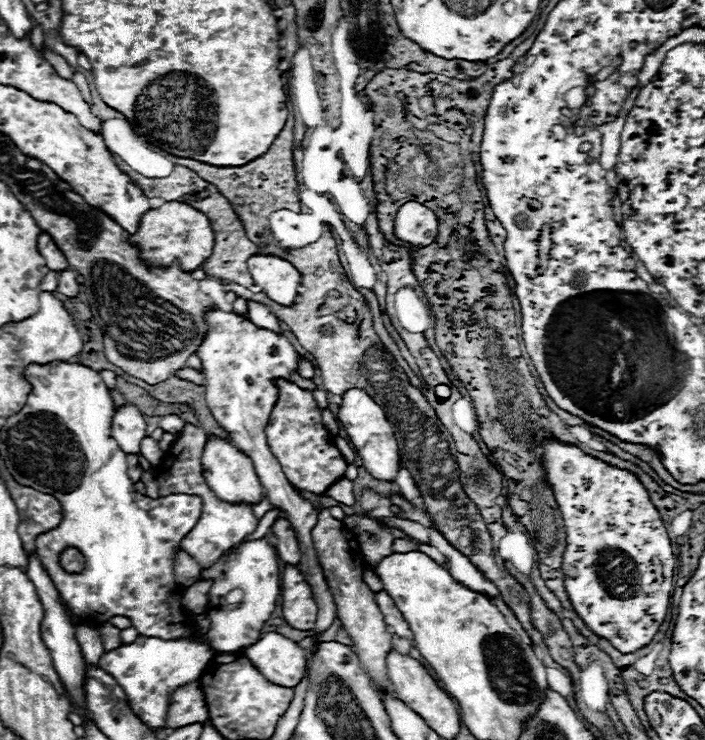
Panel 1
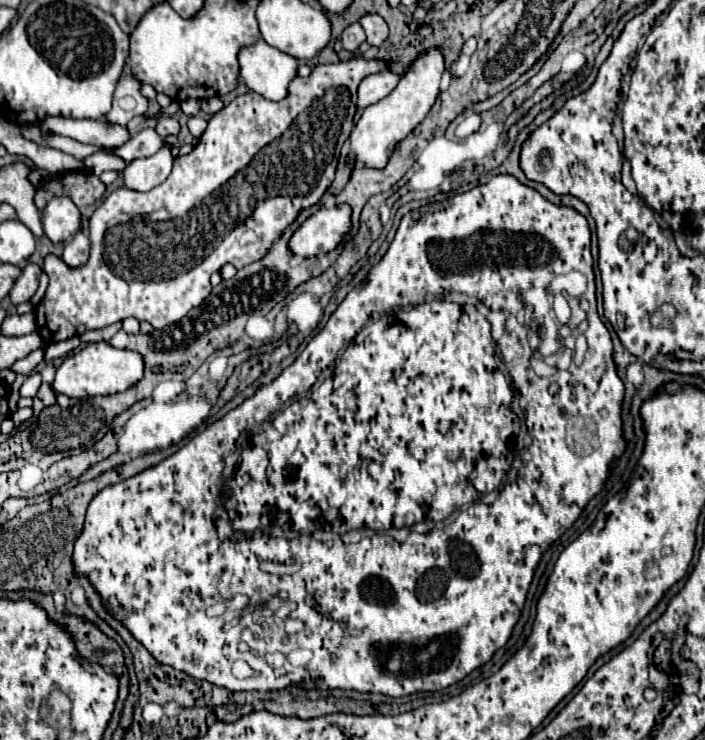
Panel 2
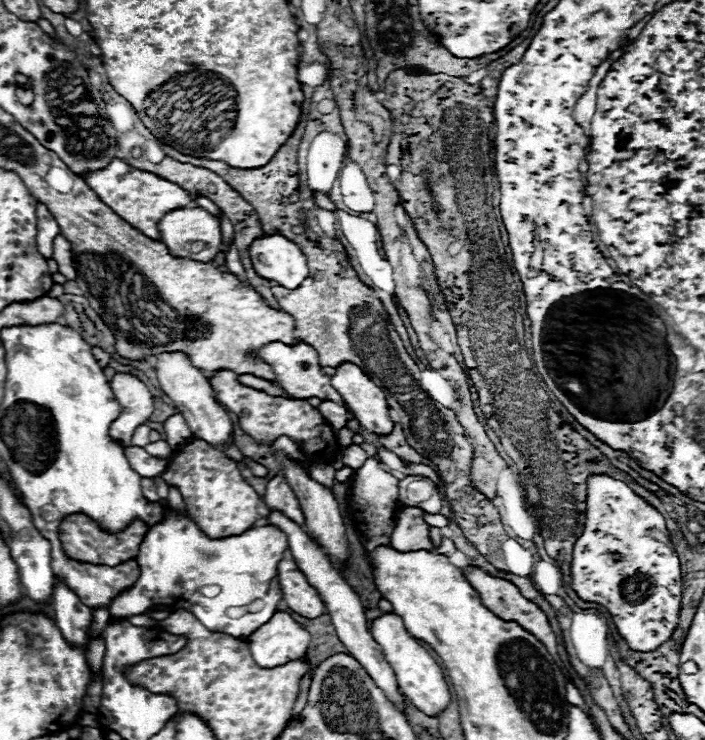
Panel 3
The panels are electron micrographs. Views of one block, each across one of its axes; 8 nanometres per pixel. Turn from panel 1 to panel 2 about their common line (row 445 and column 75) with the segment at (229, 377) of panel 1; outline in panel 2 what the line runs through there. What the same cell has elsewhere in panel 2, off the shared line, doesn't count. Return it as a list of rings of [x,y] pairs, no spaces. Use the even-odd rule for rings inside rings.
[[[78,230],[66,244],[64,244],[64,254],[62,254],[62,260],[72,266],[72,268],[78,268],[78,266],[84,266],[86,260],[88,260],[88,252],[90,252],[90,240],[88,236]]]

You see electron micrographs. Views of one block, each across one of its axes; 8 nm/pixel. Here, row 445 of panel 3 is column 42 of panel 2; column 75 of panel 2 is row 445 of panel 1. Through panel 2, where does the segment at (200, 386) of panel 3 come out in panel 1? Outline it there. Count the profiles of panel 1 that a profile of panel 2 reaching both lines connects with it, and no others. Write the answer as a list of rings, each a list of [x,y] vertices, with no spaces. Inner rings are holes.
[[[210,436],[206,440],[204,452],[202,452],[202,468],[204,468],[204,478],[206,478],[208,486],[222,500],[254,504],[254,502],[258,502],[264,496],[264,488],[260,484],[260,478],[256,476],[252,460],[244,452],[240,452],[236,446],[232,446],[228,440],[224,440],[224,438]]]

